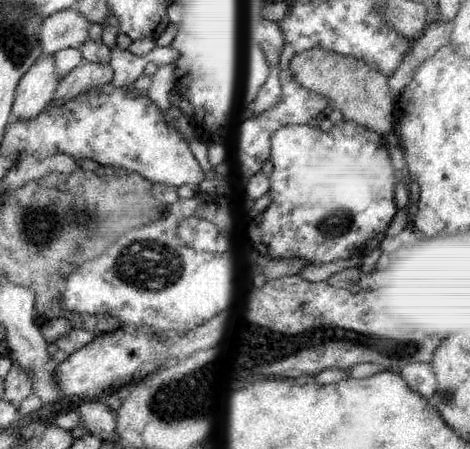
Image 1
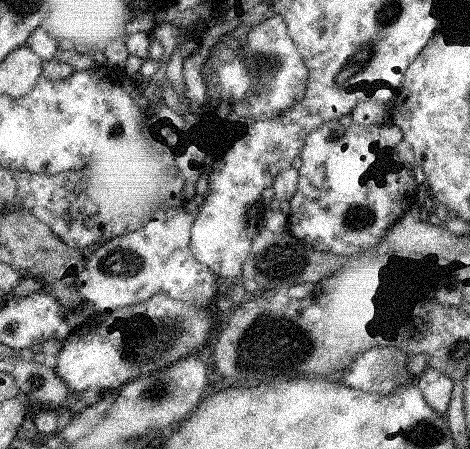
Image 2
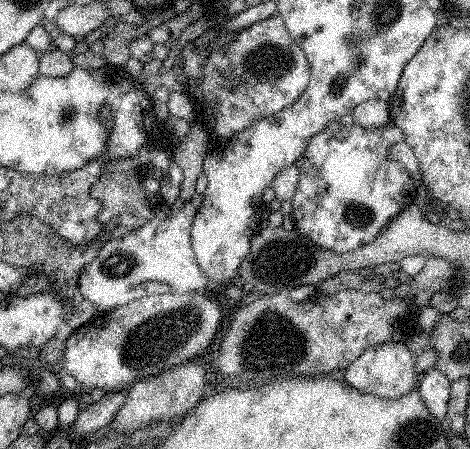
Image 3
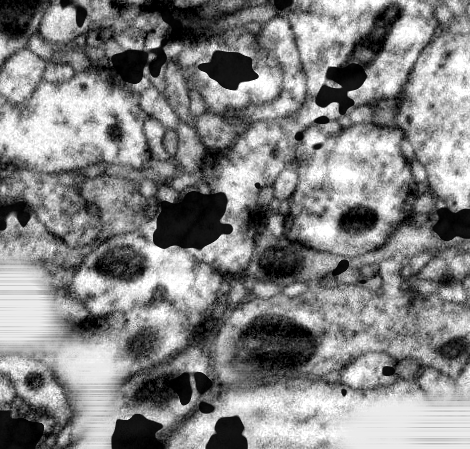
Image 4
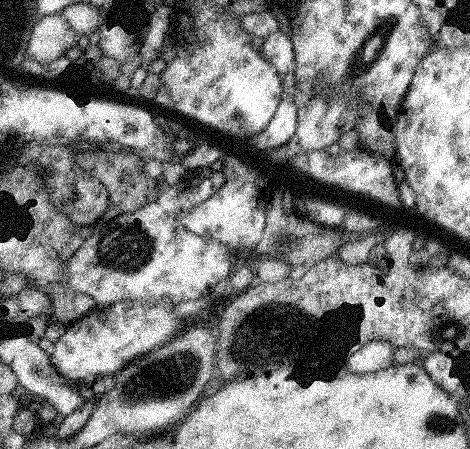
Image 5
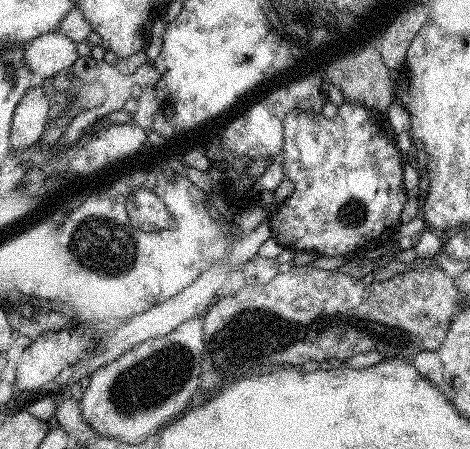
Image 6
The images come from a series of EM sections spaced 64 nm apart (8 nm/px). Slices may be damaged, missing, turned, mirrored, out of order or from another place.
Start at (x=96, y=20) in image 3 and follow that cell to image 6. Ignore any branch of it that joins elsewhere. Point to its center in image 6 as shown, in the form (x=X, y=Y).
(x=54, y=53)

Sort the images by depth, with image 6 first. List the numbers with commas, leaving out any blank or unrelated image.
6, 1, 5, 4, 2, 3

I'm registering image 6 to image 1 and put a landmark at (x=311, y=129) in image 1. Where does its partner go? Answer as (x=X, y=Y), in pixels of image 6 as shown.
(x=315, y=111)

